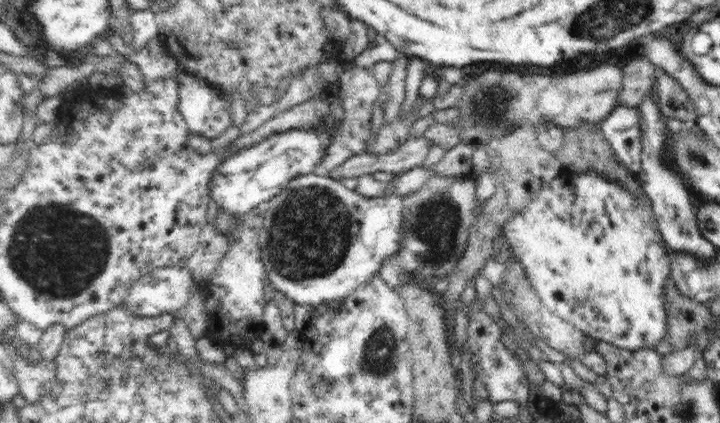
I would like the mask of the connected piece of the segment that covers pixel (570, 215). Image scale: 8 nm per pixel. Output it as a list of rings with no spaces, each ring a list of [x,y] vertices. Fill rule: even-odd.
[[[595,170],[580,174],[565,171],[532,200],[523,212],[515,214],[502,227],[512,256],[522,264],[538,298],[552,313],[564,314],[574,327],[591,335],[596,342],[638,350],[653,348],[667,331],[665,292],[671,278],[672,251],[658,231],[651,200],[644,192],[632,194],[624,186]]]

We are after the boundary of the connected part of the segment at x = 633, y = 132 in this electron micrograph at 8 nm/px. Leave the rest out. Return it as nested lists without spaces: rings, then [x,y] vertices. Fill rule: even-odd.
[[[617,105],[604,120],[599,122],[602,134],[617,159],[636,172],[639,172],[642,154],[639,120],[638,106]]]

